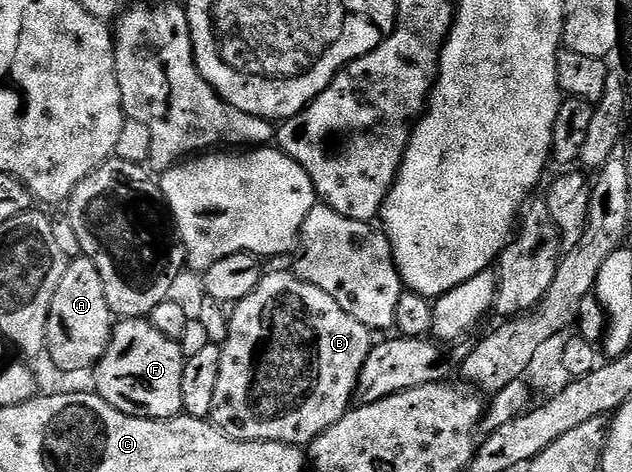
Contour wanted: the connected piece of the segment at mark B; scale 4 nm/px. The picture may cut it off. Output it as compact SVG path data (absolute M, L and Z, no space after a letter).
M294 272L283 274L266 274L257 283L257 287L245 299L236 302L236 310L229 320L229 335L227 342L221 346L221 375L217 375L217 391L213 394L213 411L210 415L211 424L221 430L227 437L232 437L238 441L276 441L286 445L297 445L300 447L310 446L312 441L316 441L337 419L344 417L348 409L352 408L357 379L361 375L361 367L365 367L365 359L371 353L373 344L372 330L366 329L349 311L345 311L321 287L313 287L305 283Z

